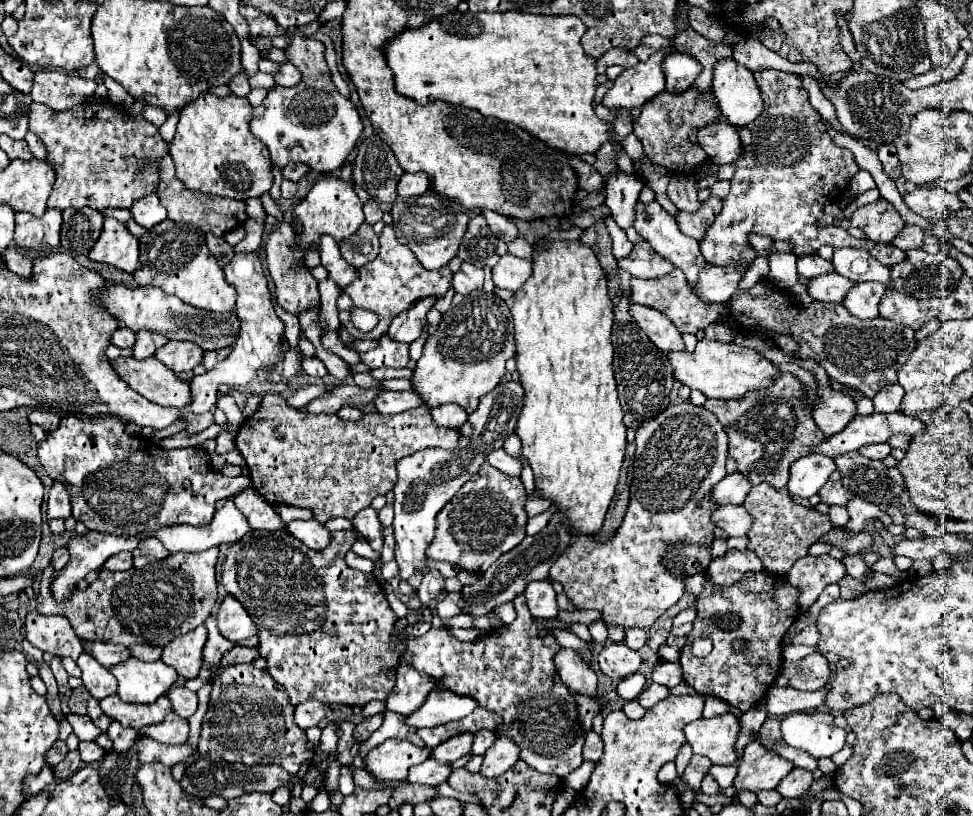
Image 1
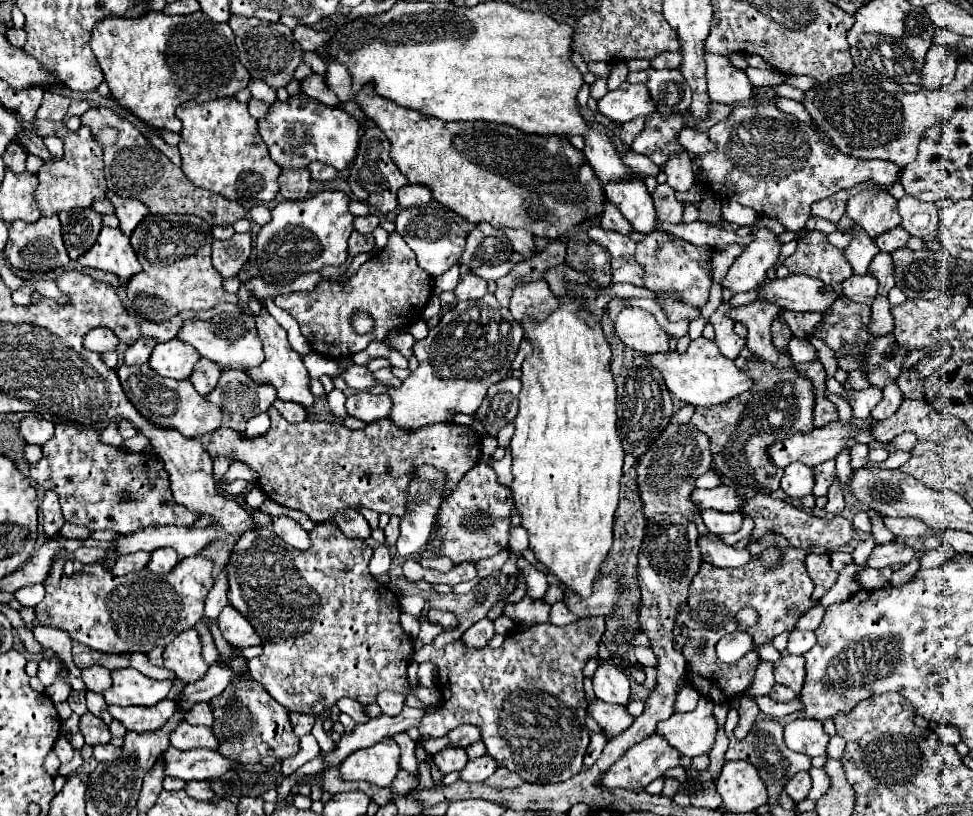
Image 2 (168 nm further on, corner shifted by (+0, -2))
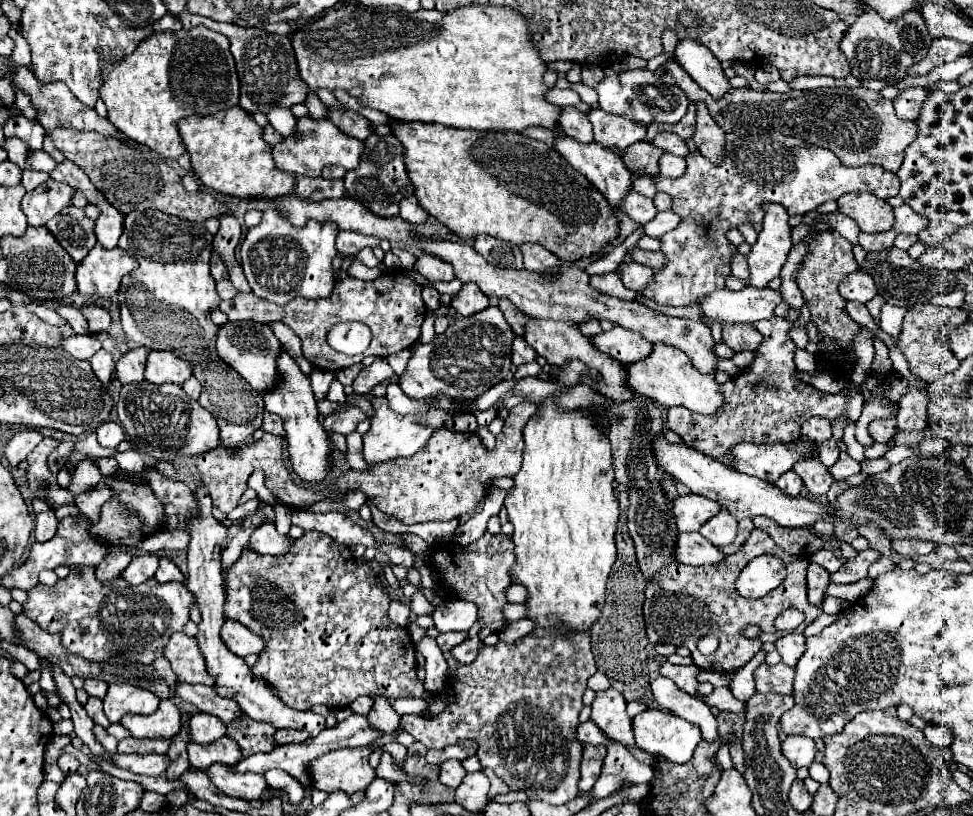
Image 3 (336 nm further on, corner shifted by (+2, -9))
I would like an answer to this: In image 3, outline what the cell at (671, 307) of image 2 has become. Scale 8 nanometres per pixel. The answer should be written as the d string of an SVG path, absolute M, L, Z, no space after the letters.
M811 417L801 427L801 435L807 437L807 439L811 439L811 441L823 443L823 441L829 441L831 439L831 425L823 417Z

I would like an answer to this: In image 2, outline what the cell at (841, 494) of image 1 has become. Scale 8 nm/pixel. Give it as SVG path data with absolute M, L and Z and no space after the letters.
M827 460L819 466L813 468L815 470L815 488L813 488L813 496L827 496L831 484L835 482L837 478L837 472L835 472L835 460Z

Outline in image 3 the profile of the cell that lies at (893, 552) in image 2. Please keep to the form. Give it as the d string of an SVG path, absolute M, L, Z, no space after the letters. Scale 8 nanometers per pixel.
M865 549L865 551L859 551L859 555L855 559L849 559L845 561L845 565L831 573L829 581L835 583L835 585L851 585L851 583L857 583L859 579L865 579L867 577L867 569L873 561L879 559L879 553L873 551L873 549Z

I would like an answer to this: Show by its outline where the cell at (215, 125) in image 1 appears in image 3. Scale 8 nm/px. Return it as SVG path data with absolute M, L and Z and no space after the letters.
M241 107L225 109L207 117L187 117L179 121L179 133L191 155L193 171L201 183L217 193L235 195L241 199L253 197L283 197L295 189L295 173L285 173L275 167L271 145L263 141L263 127L259 127Z

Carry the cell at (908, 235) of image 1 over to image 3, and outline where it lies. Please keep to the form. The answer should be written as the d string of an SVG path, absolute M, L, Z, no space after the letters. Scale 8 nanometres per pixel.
M889 229L889 231L883 231L883 233L859 233L859 245L865 249L865 251L877 251L877 249L887 249L893 245L893 239L895 239L895 231Z

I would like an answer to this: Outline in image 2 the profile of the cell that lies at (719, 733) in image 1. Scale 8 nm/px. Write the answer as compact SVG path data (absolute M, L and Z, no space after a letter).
M701 698L693 712L673 714L669 720L659 722L657 726L657 732L689 758L709 754L715 744L717 730L719 726L713 716L713 702L707 702L707 698Z

